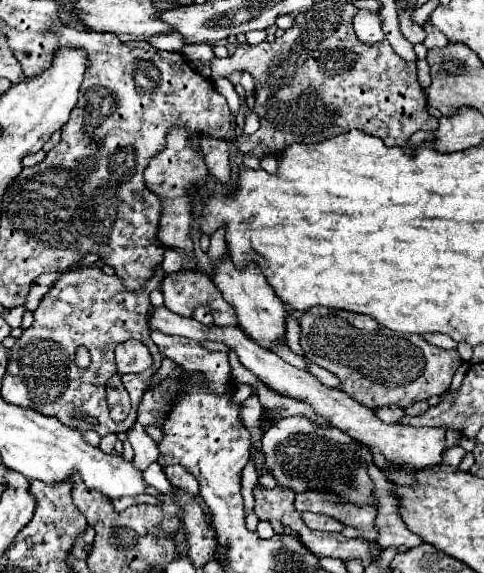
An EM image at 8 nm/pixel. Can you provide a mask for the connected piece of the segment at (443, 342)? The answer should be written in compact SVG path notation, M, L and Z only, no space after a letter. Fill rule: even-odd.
M426 334L424 340L430 342L432 346L438 346L438 348L456 348L456 342L444 334Z

